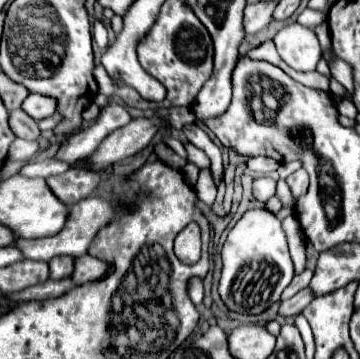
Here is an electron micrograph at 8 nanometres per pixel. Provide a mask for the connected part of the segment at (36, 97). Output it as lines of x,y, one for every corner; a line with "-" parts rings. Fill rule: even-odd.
32,93
32,95
26,97
22,109
24,109
30,117
34,117
36,121
40,121
40,119
50,117
50,115
56,113
56,101
52,101
52,97
44,97
44,95
40,95
40,93

